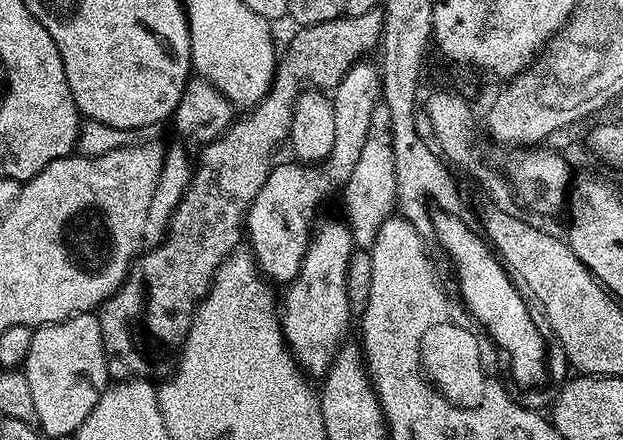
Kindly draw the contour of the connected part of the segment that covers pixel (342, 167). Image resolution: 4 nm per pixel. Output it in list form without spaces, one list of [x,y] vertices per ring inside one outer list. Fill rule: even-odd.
[[[369,62],[357,63],[347,73],[347,77],[343,77],[343,81],[339,81],[339,85],[332,88],[331,98],[335,109],[335,145],[329,156],[324,161],[312,165],[306,165],[300,161],[278,162],[269,170],[267,181],[263,181],[263,189],[255,193],[255,201],[251,201],[249,214],[245,216],[244,230],[247,232],[248,239],[249,237],[251,239],[250,246],[254,258],[258,261],[258,266],[261,267],[266,278],[276,284],[288,285],[301,272],[303,257],[307,253],[311,232],[315,227],[313,213],[332,191],[340,192],[344,188],[346,180],[351,177],[351,172],[355,170],[355,165],[359,162],[359,153],[363,153],[363,141],[367,141],[367,137],[374,130],[373,114],[376,113],[377,107],[379,111],[383,92],[378,64]]]

